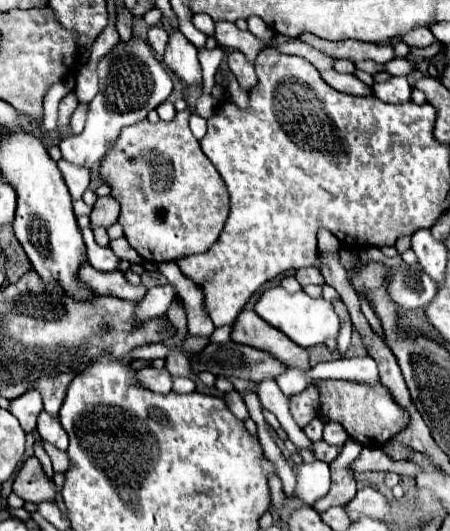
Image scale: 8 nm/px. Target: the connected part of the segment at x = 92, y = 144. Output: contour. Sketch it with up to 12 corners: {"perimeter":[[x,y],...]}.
{"perimeter":[[120,40],[100,58],[84,132],[60,142],[88,168],[124,126],[172,92],[150,44]]}

